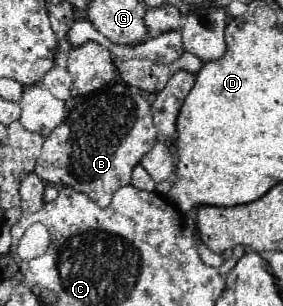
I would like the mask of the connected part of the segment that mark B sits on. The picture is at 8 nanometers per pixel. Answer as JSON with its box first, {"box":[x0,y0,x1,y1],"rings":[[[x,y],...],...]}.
{"box":[34,82,156,208],"rings":[[[122,82],[84,96],[66,114],[62,126],[56,126],[46,136],[34,172],[44,182],[70,186],[92,198],[100,208],[106,208],[114,190],[130,182],[130,174],[140,162],[142,152],[148,152],[156,142],[148,110],[148,102]]]}

